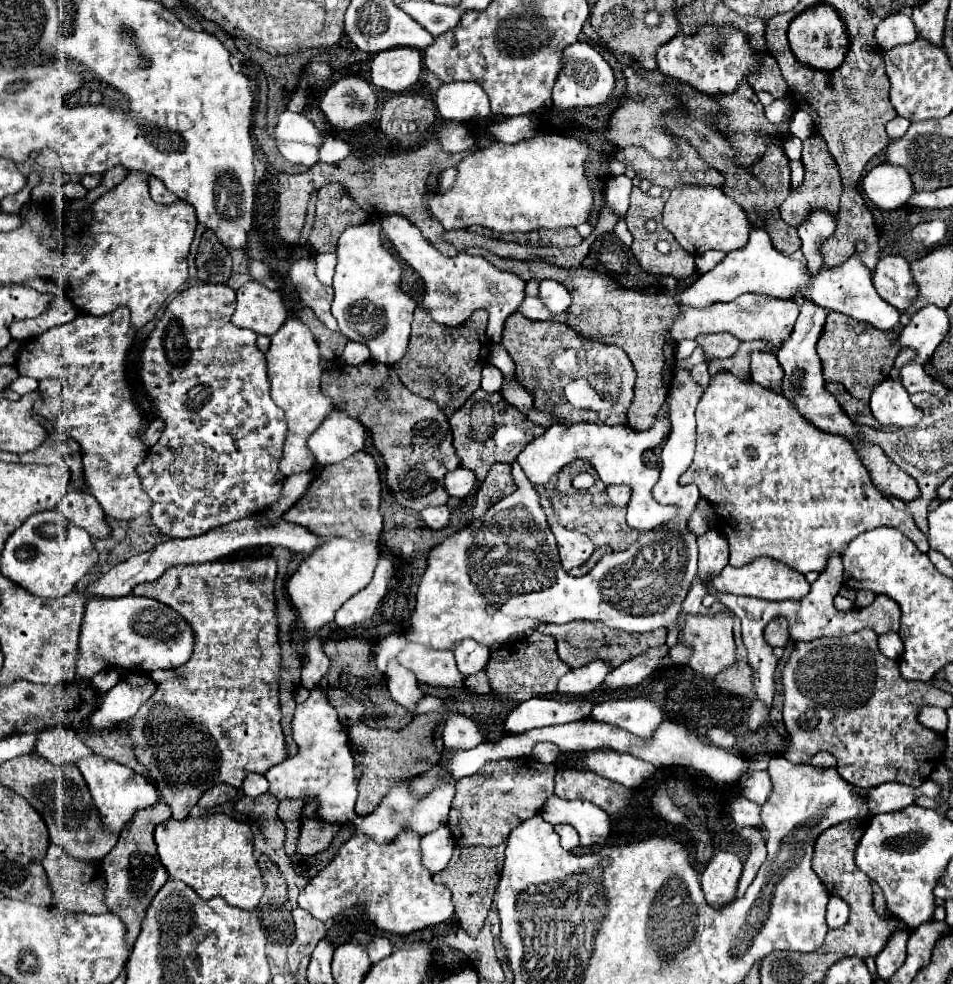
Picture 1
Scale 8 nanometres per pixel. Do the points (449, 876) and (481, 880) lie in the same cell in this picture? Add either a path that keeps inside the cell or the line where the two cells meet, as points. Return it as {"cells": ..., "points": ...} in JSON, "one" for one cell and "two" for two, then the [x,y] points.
{"cells":"one","points":[[465,880]]}

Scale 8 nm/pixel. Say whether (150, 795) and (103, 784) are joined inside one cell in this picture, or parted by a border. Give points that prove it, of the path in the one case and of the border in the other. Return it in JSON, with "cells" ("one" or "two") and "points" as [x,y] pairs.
{"cells":"one","points":[[125,795]]}

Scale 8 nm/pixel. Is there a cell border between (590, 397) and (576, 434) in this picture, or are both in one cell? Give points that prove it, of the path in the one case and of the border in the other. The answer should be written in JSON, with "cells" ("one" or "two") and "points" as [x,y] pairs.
{"cells":"two","points":[[562,424],[566,426],[586,422],[610,426],[627,424]]}

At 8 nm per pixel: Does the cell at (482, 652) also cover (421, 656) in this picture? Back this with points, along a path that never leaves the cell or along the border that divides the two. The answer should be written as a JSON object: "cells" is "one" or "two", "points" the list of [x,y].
{"cells":"two","points":[[454,650],[454,656],[456,659],[458,670],[460,671],[460,674],[462,676],[466,676]]}

